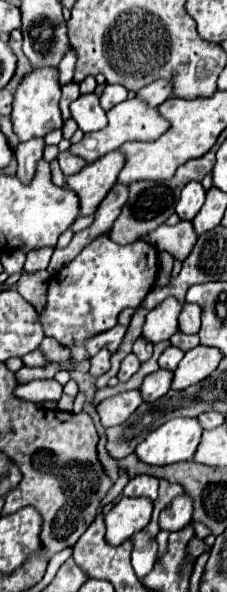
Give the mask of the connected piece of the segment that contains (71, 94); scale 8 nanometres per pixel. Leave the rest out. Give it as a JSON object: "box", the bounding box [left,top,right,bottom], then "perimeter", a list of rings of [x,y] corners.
{"box":[59,82,81,120],"perimeter":[[[69,82],[69,84],[65,84],[63,88],[63,96],[61,96],[61,102],[59,102],[59,106],[61,106],[61,112],[63,112],[63,120],[69,120],[71,118],[71,112],[69,112],[69,104],[81,94],[79,92],[79,84],[75,84],[75,82]]]}

